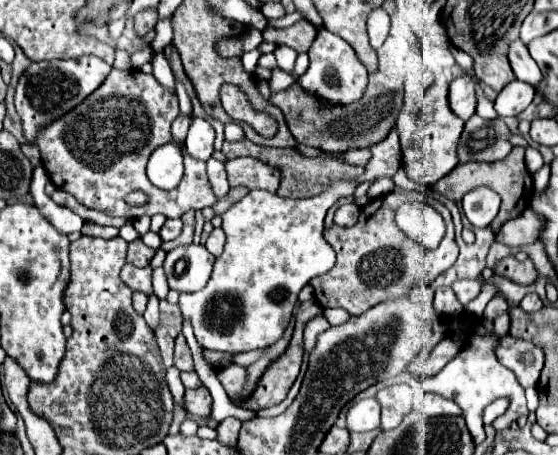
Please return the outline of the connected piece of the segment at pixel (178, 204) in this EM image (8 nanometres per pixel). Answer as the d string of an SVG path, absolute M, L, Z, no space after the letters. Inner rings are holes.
M111 70L107 80L91 94L87 96L77 108L67 112L63 118L57 122L49 124L47 128L41 130L37 138L37 146L41 150L41 160L43 166L51 178L51 182L69 194L73 194L81 204L87 208L99 210L109 216L133 216L139 218L143 214L153 216L153 214L165 214L167 218L179 218L187 210L203 210L207 206L213 206L217 202L217 196L213 194L213 188L207 178L206 162L195 160L189 156L185 146L183 146L184 175L177 188L172 190L161 190L153 186L145 174L147 160L155 148L161 144L167 144L171 140L171 122L179 114L179 104L177 96L163 88L153 74L143 74L141 70ZM129 192L143 192L149 200L141 206L129 206L125 202L125 196Z

